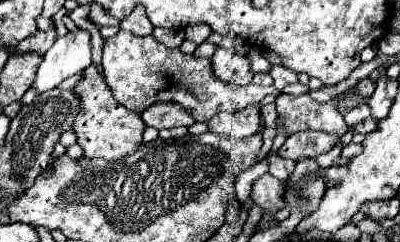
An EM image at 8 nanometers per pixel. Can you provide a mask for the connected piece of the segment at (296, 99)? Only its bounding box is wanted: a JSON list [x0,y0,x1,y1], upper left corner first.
[277,94,349,138]

